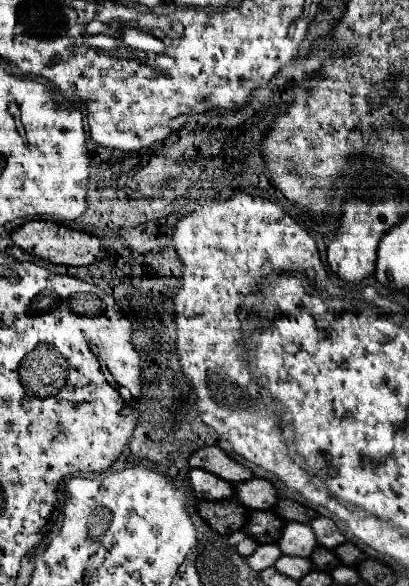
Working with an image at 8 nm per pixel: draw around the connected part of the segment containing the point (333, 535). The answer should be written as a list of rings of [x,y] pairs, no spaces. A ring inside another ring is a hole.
[[[318,517],[310,523],[310,527],[314,529],[316,541],[318,545],[326,547],[326,549],[336,549],[340,543],[344,543],[344,535],[338,531],[338,527],[328,519],[328,517]]]

